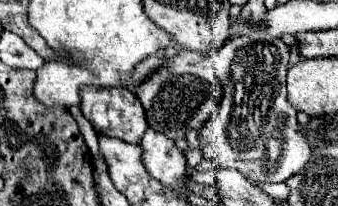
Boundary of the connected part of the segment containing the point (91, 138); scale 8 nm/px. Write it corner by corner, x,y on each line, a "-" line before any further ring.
75,107
75,109
69,109
71,111
71,115
73,115
73,119
77,121
77,125
79,125
79,131
81,131
81,135
83,135
83,139
85,139
85,143
87,143
87,147
89,147
89,151
91,151
91,155
95,157
97,153
99,153
99,145
97,145
97,133
95,133
95,129
93,129
93,125
83,117
83,113
81,113
81,109
79,107

